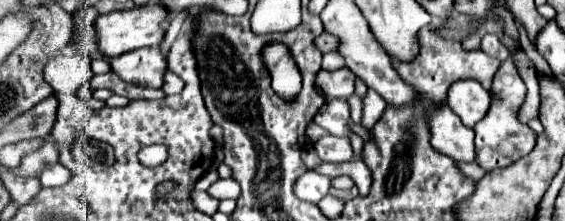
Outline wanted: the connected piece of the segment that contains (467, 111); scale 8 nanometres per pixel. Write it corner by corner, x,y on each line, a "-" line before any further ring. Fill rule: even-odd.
456,81
448,89
446,103
462,119
462,123
472,129
480,119
484,119
492,101
490,93
482,89
478,81

